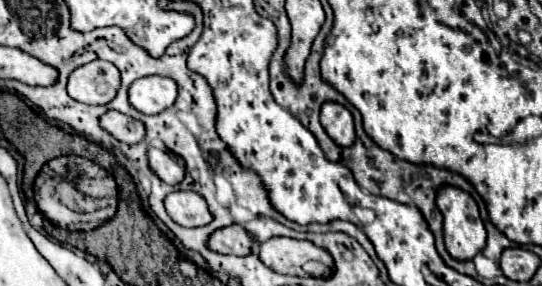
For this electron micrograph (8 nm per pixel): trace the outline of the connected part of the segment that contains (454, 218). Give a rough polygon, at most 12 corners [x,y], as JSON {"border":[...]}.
{"border":[[442,186],[436,206],[444,242],[456,260],[486,246],[478,204],[456,186]]}

